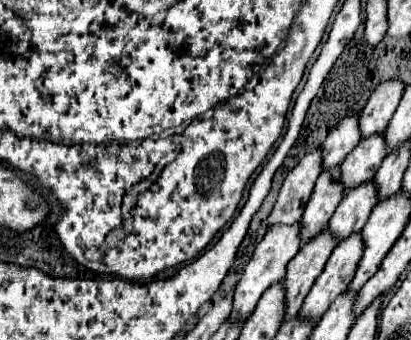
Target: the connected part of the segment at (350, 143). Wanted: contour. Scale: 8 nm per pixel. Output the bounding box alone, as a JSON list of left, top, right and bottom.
[321,114,361,168]

